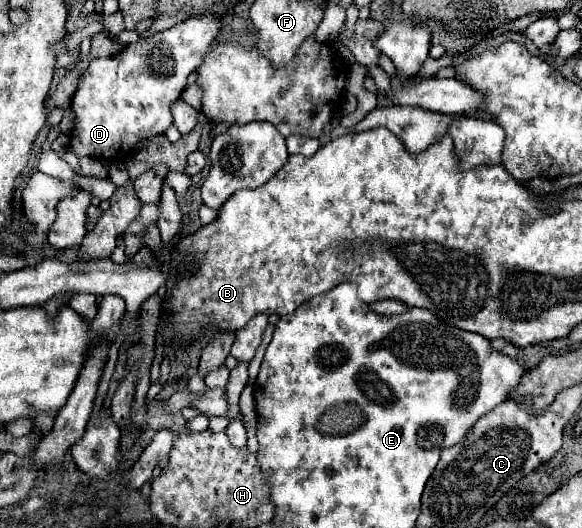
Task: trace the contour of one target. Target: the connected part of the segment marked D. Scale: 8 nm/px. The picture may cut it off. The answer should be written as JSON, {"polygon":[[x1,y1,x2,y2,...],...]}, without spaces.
{"polygon":[[188,18,170,30,128,44,114,56,92,60,72,98,76,114,70,132,72,152,100,160,126,160,136,142,164,134,172,124,170,104,180,98,188,76,198,68,218,32,216,18]]}

